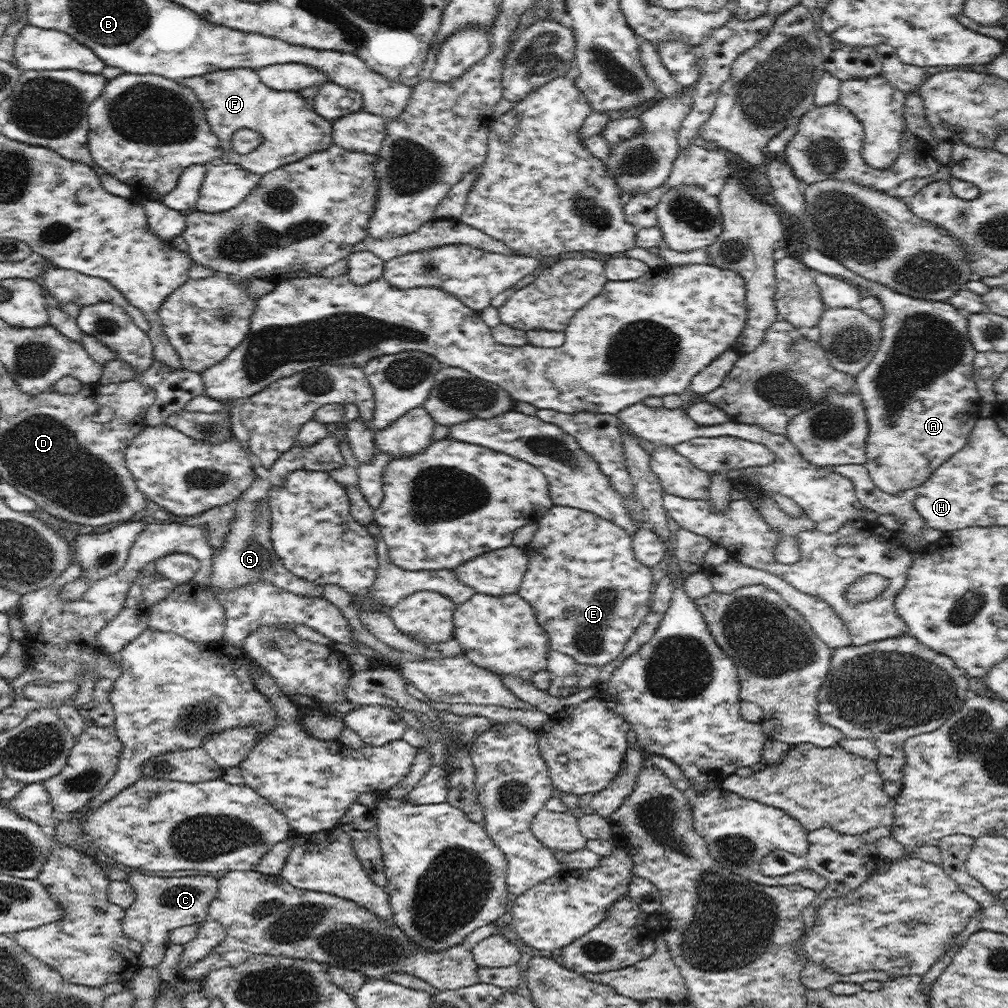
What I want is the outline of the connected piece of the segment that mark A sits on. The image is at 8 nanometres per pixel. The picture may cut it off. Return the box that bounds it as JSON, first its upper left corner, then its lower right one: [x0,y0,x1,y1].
[855,281,981,494]

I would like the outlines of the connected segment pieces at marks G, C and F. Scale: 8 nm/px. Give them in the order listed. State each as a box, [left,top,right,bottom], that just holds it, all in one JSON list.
[[210,477,324,596],[122,870,218,967],[181,69,334,176]]

